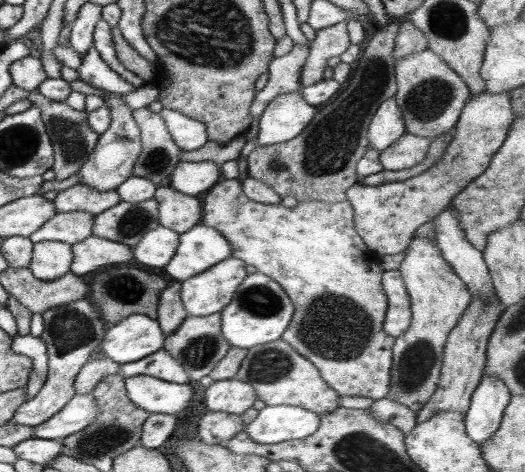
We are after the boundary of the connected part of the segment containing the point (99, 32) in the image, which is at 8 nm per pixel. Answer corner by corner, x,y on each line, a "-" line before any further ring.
100,19
97,25
95,25
93,46
95,50
99,52
101,59
111,67
111,70
117,72
119,76
122,76
127,82
135,85
136,88
145,84
157,84
155,78
150,82
141,79
135,72
128,70
119,59
117,59
115,46
112,40
112,28
105,20

